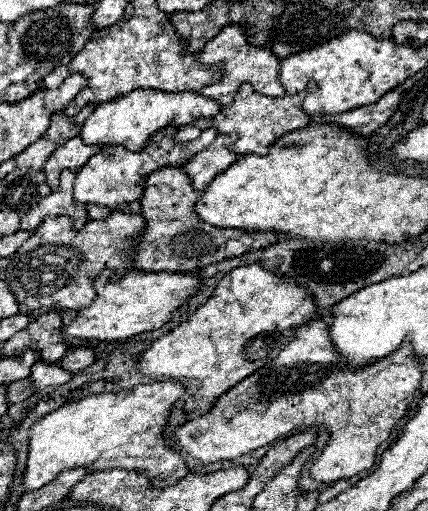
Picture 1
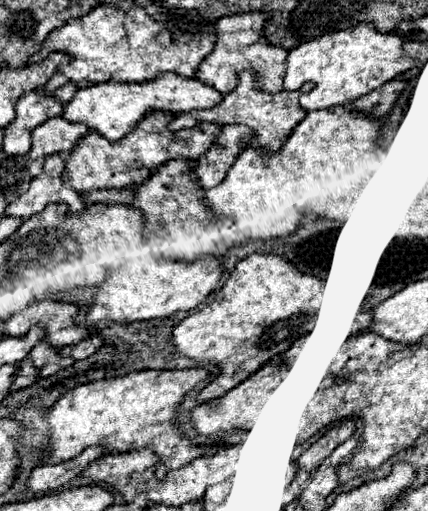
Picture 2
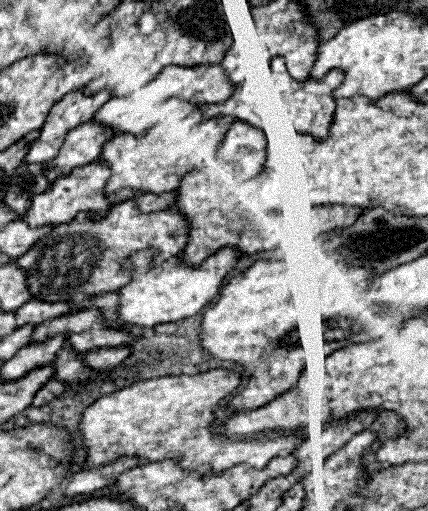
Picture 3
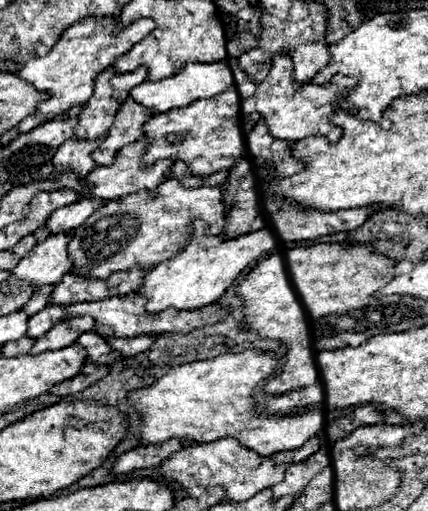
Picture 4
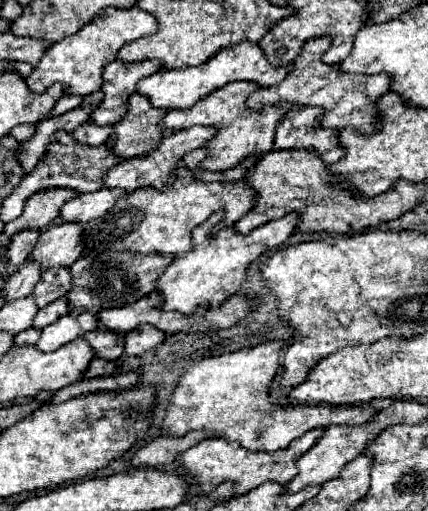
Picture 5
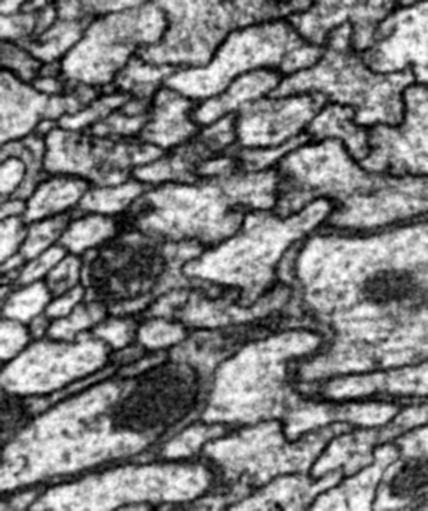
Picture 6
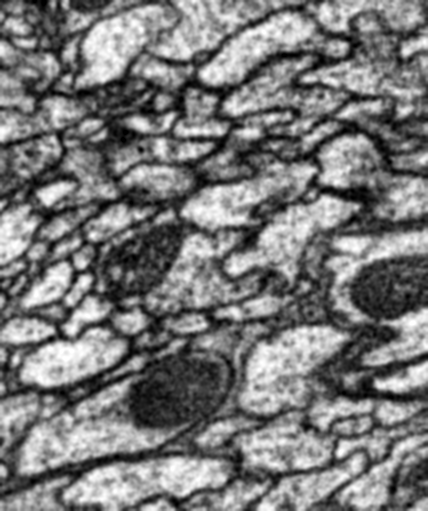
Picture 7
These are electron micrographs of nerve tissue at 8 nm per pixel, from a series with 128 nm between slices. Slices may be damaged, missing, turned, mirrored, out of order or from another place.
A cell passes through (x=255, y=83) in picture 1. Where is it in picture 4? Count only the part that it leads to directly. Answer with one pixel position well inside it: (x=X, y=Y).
(x=292, y=23)

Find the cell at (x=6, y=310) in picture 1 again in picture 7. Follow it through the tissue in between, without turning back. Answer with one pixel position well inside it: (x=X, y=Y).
(x=116, y=218)

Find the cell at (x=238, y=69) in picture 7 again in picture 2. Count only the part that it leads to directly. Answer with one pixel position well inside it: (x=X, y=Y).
(x=112, y=109)

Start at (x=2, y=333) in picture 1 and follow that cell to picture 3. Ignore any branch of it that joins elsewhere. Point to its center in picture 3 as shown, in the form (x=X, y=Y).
(x=35, y=311)

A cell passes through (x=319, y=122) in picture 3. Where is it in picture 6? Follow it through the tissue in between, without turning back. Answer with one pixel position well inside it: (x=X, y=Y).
(x=378, y=97)

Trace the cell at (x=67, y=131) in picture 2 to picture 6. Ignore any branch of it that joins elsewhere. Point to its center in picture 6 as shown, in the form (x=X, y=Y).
(x=171, y=127)

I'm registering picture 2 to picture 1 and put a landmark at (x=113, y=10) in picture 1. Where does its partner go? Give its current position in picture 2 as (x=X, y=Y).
(x=79, y=1)

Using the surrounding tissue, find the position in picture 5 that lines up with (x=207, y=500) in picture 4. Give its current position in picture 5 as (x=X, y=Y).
(x=197, y=503)

